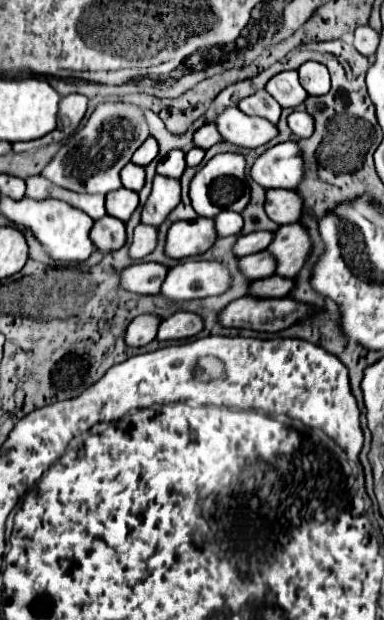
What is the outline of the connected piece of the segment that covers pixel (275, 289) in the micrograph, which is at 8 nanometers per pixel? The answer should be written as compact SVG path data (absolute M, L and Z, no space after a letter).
M266 277L266 279L258 279L250 283L248 295L250 297L258 297L258 299L270 299L270 297L286 297L290 293L290 289L294 287L292 279L284 279L284 277Z

